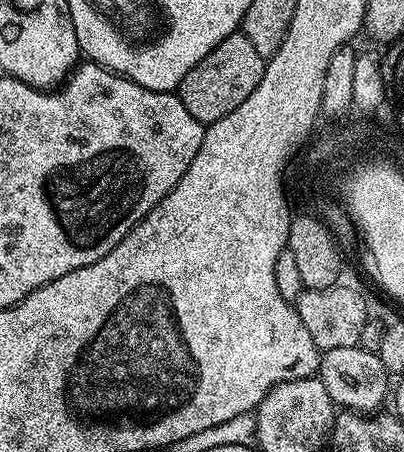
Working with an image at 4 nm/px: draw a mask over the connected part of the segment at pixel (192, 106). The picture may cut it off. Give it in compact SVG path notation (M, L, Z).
M243 32L226 36L226 40L222 40L222 44L218 44L210 56L206 56L206 60L198 60L198 64L186 72L186 80L182 80L178 91L182 104L186 104L186 112L190 112L194 120L205 124L222 120L222 116L234 112L234 108L238 108L238 104L242 104L242 100L246 100L246 96L258 88L265 61L255 50L254 44L246 40Z

